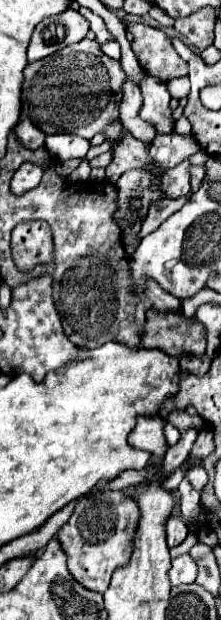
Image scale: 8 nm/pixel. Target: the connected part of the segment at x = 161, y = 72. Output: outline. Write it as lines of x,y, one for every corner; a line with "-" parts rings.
130,24
126,30
134,36
132,50
146,74
156,76
162,82
188,74
188,66
180,60
164,30
148,24

